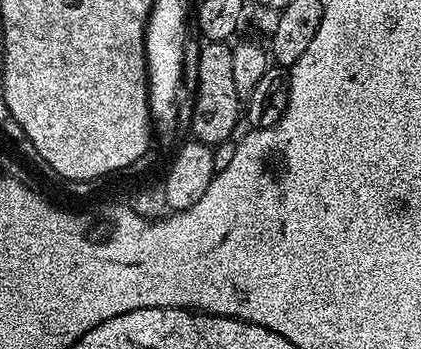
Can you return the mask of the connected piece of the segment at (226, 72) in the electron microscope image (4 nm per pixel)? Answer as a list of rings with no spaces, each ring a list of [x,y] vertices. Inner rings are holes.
[[[209,42],[203,46],[196,59],[196,104],[192,107],[191,138],[198,143],[215,145],[236,135],[236,126],[242,123],[242,96],[238,93],[238,85],[234,85],[232,47],[228,43]]]

